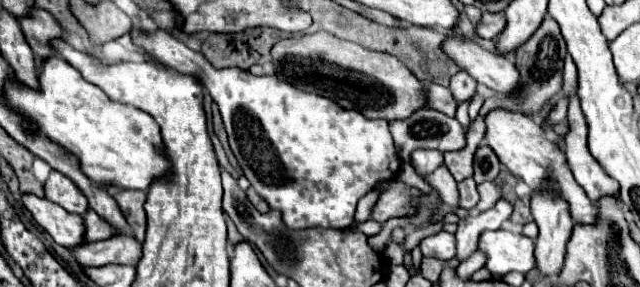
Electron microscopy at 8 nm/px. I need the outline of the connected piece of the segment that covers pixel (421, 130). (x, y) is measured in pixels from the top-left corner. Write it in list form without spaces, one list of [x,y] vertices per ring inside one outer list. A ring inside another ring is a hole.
[[[419,108],[405,120],[393,120],[393,122],[389,122],[389,128],[391,128],[393,140],[395,140],[397,154],[401,158],[401,170],[399,170],[397,178],[401,182],[409,184],[409,186],[417,186],[417,174],[409,172],[409,164],[407,164],[413,150],[417,150],[417,148],[435,148],[439,152],[447,152],[447,150],[459,150],[459,148],[465,146],[463,126],[455,118],[449,118],[447,114],[431,110],[431,108]]]

